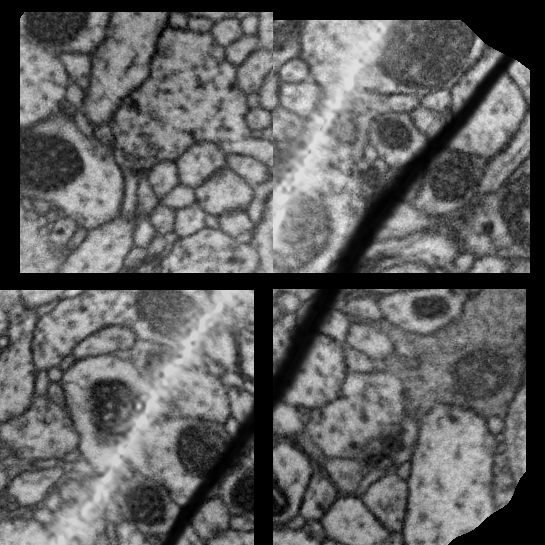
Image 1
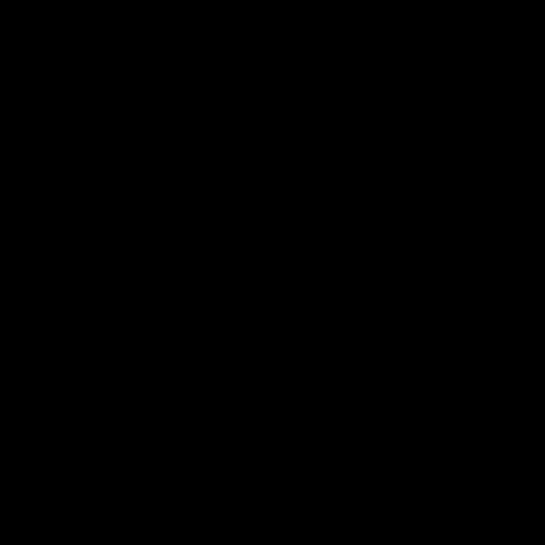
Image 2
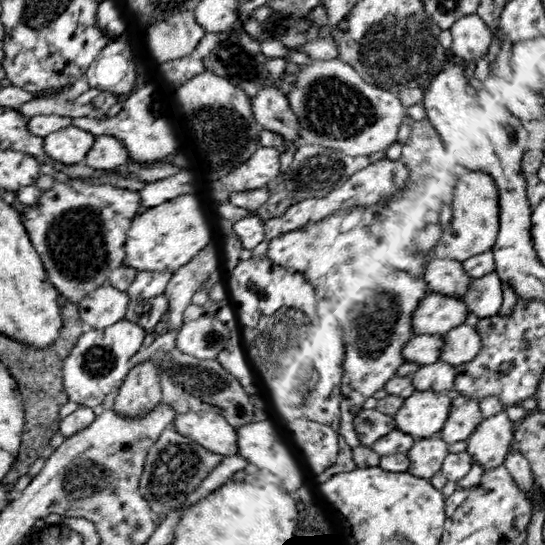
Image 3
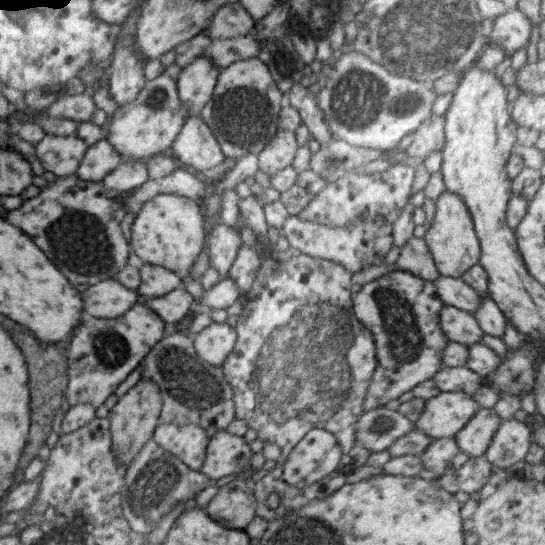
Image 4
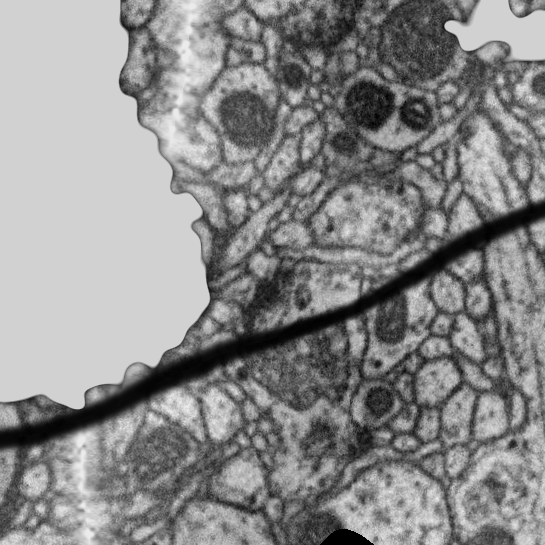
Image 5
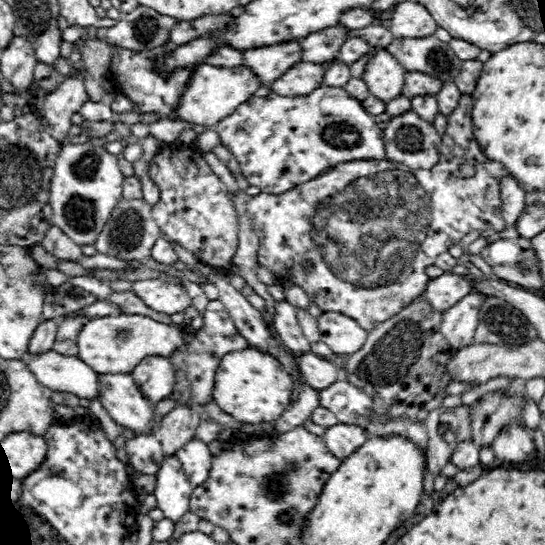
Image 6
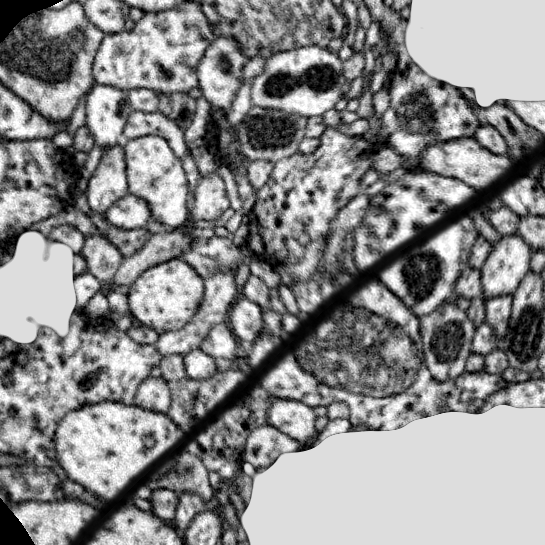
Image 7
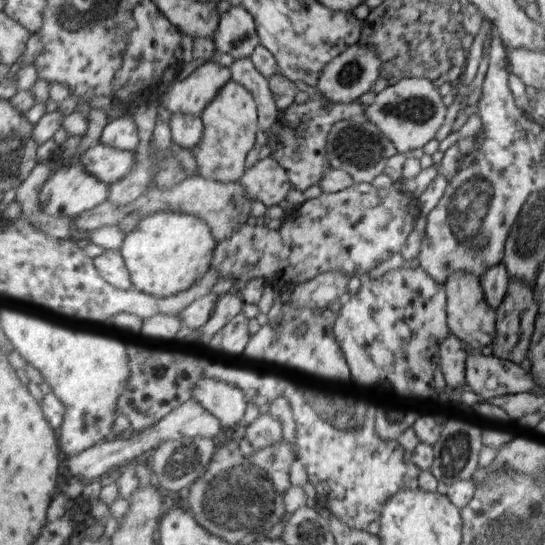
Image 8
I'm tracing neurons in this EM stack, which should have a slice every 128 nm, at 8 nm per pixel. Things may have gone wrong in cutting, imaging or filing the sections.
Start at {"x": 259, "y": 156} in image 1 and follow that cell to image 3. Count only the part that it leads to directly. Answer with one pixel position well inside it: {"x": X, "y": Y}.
{"x": 519, "y": 346}

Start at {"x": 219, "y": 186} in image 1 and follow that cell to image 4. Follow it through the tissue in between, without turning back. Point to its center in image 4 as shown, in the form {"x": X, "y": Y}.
{"x": 459, "y": 325}

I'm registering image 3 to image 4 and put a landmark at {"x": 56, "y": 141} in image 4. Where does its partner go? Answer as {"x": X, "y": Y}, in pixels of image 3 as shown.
{"x": 69, "y": 132}

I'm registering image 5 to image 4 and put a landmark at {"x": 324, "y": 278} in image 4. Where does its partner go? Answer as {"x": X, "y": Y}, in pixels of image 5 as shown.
{"x": 330, "y": 279}

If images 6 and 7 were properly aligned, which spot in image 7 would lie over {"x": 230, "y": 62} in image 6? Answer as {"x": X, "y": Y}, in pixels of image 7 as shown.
{"x": 489, "y": 151}

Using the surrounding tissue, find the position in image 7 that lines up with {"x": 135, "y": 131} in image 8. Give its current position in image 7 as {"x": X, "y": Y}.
{"x": 78, "y": 233}

